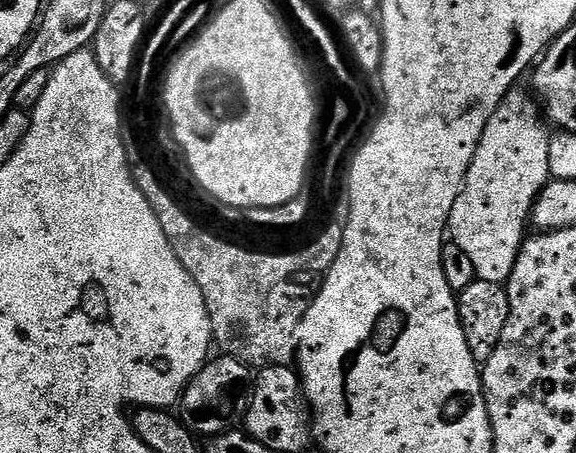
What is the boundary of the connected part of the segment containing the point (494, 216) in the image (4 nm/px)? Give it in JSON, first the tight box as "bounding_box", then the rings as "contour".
{"bounding_box":[447,89,553,281],"contour":[[[512,89],[489,117],[481,133],[481,141],[473,153],[467,176],[463,179],[463,188],[459,191],[457,201],[453,201],[453,209],[449,213],[447,231],[450,242],[458,245],[469,256],[469,261],[473,261],[476,279],[505,281],[511,276],[519,248],[528,234],[527,227],[535,198],[553,179],[549,169],[551,135],[548,124],[541,118],[536,100],[528,92],[527,96],[519,90]]]}

